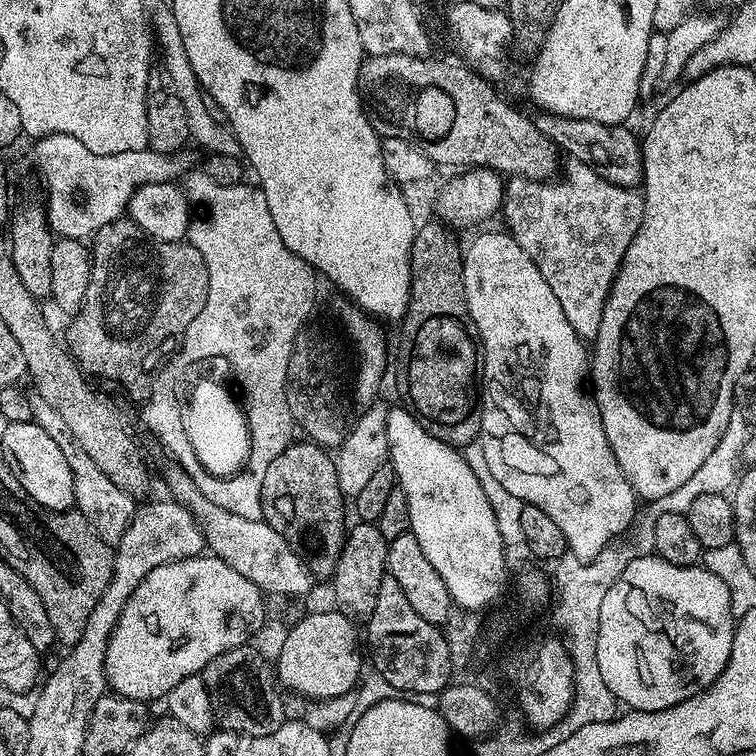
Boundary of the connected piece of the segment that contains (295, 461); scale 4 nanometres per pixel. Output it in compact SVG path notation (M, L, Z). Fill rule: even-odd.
M307 438L289 444L270 466L266 466L266 479L262 482L262 492L258 505L264 510L264 519L278 534L286 532L286 522L292 526L288 528L286 542L291 544L302 534L310 530L320 534L322 526L322 512L324 512L324 542L326 544L344 544L346 523L344 524L344 503L346 497L338 484L338 470L333 453L329 449L321 448Z

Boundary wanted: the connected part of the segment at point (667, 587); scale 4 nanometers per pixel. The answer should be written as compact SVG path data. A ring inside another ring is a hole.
M649 554L632 560L615 577L610 590L604 592L602 598L602 611L598 614L598 671L602 674L603 681L609 686L612 695L625 709L633 712L653 712L654 710L666 710L678 702L686 702L694 698L700 692L705 692L714 681L722 674L726 662L730 658L730 650L736 633L736 620L732 615L730 606L730 590L726 590L722 578L710 574L702 566L691 568L690 566L674 566L666 562L661 556Z

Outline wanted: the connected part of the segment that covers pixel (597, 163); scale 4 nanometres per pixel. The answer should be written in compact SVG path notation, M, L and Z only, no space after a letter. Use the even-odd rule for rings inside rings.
M543 110L533 115L535 126L553 141L557 149L568 152L571 159L586 164L594 169L595 173L608 182L623 188L637 189L643 183L644 154L638 136L623 124L604 124L590 119L574 119L565 116L556 116L553 112Z

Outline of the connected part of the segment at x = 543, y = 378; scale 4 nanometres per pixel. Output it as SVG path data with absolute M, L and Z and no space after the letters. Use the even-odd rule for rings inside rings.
M507 231L484 232L472 240L472 245L463 249L464 253L464 297L468 313L472 319L472 325L476 327L479 347L482 349L482 411L480 413L480 435L478 437L482 451L486 454L486 462L490 465L490 471L497 476L498 482L514 494L514 498L524 501L526 504L538 506L546 510L546 514L561 528L562 534L566 534L568 552L582 558L593 560L604 556L604 547L615 536L620 536L628 527L633 527L638 515L638 497L630 486L626 474L622 474L622 466L618 466L618 458L614 458L614 450L610 450L610 442L606 442L606 430L602 430L602 414L596 405L595 395L590 391L586 381L590 376L590 352L585 341L581 340L574 326L570 326L566 319L566 313L562 306L558 306L558 298L554 298L554 290L546 278L534 266L530 254L518 246L518 242Z

